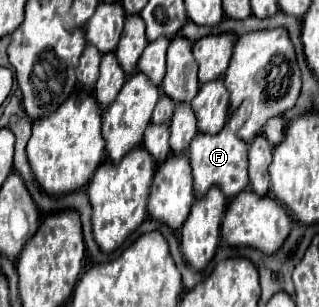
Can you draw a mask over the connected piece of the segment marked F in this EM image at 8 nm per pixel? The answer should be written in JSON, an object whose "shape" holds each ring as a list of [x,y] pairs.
{"shape":[[[239,108],[225,124],[225,128],[211,136],[211,134],[197,134],[189,146],[189,162],[193,168],[193,192],[195,198],[201,198],[201,194],[205,194],[205,190],[209,190],[209,186],[217,186],[227,198],[237,196],[241,190],[245,190],[249,186],[249,178],[247,178],[247,144],[237,136],[239,128],[245,124],[245,110]]]}

